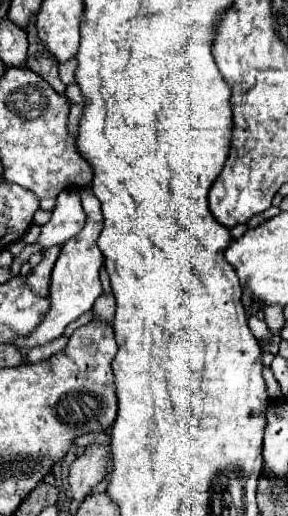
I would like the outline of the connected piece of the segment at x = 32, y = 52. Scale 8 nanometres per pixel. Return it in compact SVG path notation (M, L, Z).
M31 21L27 25L27 35L29 35L29 55L27 55L27 67L31 71L35 71L37 75L41 75L59 95L65 95L65 85L59 79L57 73L57 61L55 57L45 49L45 45L41 43L41 39L37 37L37 27L35 21Z

